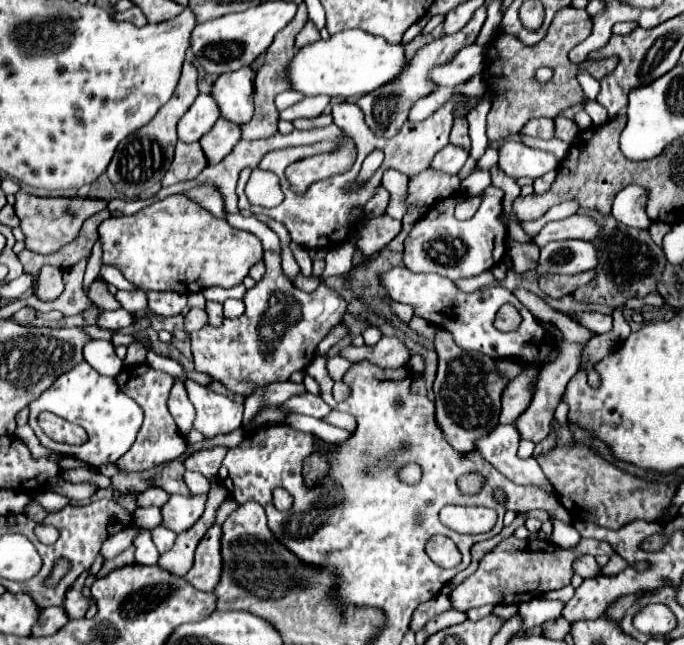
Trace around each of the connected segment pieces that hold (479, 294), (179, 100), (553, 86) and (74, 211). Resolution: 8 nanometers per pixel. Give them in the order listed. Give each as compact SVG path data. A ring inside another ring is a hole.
M394 266L380 274L380 282L396 302L414 308L414 316L426 320L432 326L440 326L454 336L454 342L464 350L476 350L490 358L514 358L522 364L542 368L554 350L554 338L546 332L540 320L520 304L520 300L500 284L480 288L476 292L462 292L452 280L440 278L440 274L412 274L406 266ZM502 304L514 304L522 314L522 324L514 332L500 332L494 328L494 316Z
M186 62L184 68L182 68L182 74L180 74L180 82L178 82L170 102L164 108L160 108L160 112L154 116L152 122L148 122L136 134L128 136L118 146L118 150L116 150L114 158L112 158L106 174L112 180L112 184L116 186L116 190L124 198L128 198L128 200L138 198L146 190L154 188L156 184L160 184L162 176L168 172L172 156L174 156L174 144L176 144L176 122L186 114L186 110L192 106L192 102L198 96L196 80L198 80L198 72L196 72L194 64Z
M566 6L562 10L558 10L558 16L554 16L546 38L538 44L532 46L524 46L522 42L518 42L516 38L508 36L508 34L496 34L494 40L490 42L490 50L488 50L488 64L484 66L484 80L488 86L498 88L500 92L494 98L494 104L488 112L488 138L490 142L498 142L508 138L510 134L518 134L522 130L522 126L532 120L532 118L556 118L564 108L572 108L582 104L582 88L576 82L576 70L578 68L586 68L590 70L590 74L594 78L602 78L604 74L608 74L618 63L615 56L599 60L596 62L584 61L584 64L572 64L568 58L568 52L580 44L584 38L590 36L590 16L586 10L574 8L574 6ZM540 66L550 66L554 70L554 80L550 84L538 84L534 82L534 72Z
M26 192L16 194L16 216L20 218L20 228L26 236L26 248L38 254L50 254L62 248L64 244L72 242L86 218L106 208L106 202L102 200L90 200L90 198L38 198L30 196Z

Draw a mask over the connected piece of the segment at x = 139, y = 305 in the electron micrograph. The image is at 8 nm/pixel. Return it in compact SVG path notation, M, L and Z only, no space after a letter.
M118 290L115 294L115 298L120 303L122 308L130 313L147 307L147 298L142 290L137 290L134 292Z

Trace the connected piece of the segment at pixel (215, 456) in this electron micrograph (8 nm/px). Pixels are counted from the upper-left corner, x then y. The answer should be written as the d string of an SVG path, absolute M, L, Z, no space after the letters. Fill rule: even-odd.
M212 446L212 448L198 450L198 452L194 452L192 456L188 456L188 458L184 460L184 466L186 466L186 470L200 472L200 474L204 474L210 482L214 482L216 476L218 476L220 462L224 460L224 456L226 456L226 446Z

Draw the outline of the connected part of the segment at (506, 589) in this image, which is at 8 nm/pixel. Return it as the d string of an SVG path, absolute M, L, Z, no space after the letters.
M514 536L504 538L496 548L484 554L484 558L478 564L478 570L466 578L464 582L457 585L450 595L450 600L454 609L467 612L474 606L484 606L484 604L516 604L520 606L522 602L528 602L536 596L542 596L544 592L550 590L560 590L570 584L570 578L574 574L572 562L582 556L582 554L606 554L612 556L614 550L608 546L608 542L602 540L582 540L576 548L564 550L556 544L538 540L538 538L526 538L518 540Z

